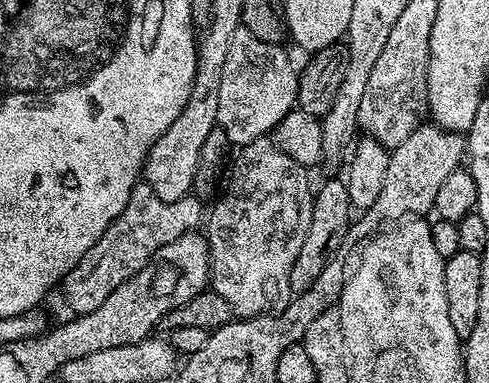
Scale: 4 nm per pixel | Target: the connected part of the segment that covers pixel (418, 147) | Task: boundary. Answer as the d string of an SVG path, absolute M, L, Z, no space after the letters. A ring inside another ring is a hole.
M422 125L416 127L411 133L411 137L407 137L407 141L403 141L398 147L389 151L389 161L387 163L387 175L384 178L383 189L379 192L378 200L369 207L368 210L361 215L362 219L352 224L347 236L348 242L351 244L360 244L362 241L368 240L369 235L384 219L401 219L404 215L425 215L428 211L434 210L433 202L439 193L440 187L443 186L443 180L450 173L455 173L462 166L463 160L467 155L467 139L464 134L456 131L445 131L442 127L436 125Z

